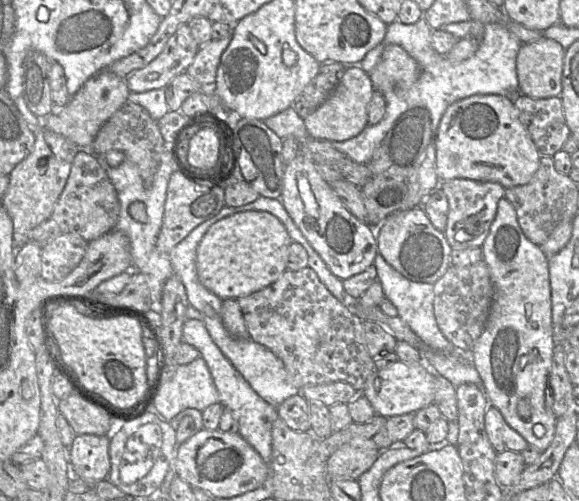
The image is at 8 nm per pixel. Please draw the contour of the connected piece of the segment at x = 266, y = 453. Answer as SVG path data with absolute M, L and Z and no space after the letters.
M186 319L182 325L182 341L194 346L205 360L218 392L218 402L230 410L238 421L239 435L248 442L270 466L272 454L272 423L279 418L276 408L264 401L233 367L210 337L202 320Z

